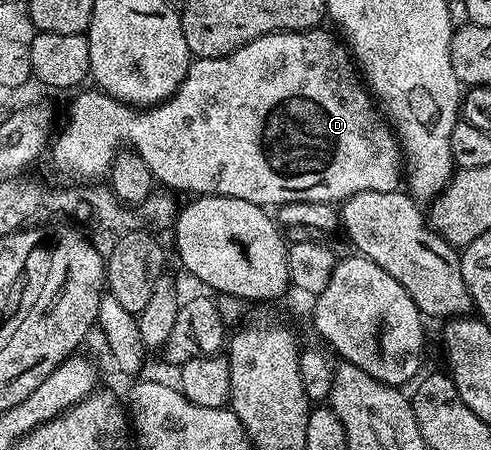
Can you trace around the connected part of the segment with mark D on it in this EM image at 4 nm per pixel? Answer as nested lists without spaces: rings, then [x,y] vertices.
[[[325,29],[312,31],[272,31],[270,35],[259,37],[239,49],[235,53],[215,57],[214,59],[194,58],[189,64],[185,80],[179,85],[179,89],[170,99],[163,103],[156,103],[154,107],[140,108],[130,107],[127,103],[120,103],[115,97],[100,89],[85,91],[81,89],[69,103],[69,116],[65,124],[52,136],[51,146],[47,156],[53,162],[53,167],[61,175],[66,175],[69,181],[97,181],[100,177],[108,176],[113,168],[115,157],[122,149],[132,149],[143,159],[147,169],[151,169],[154,180],[161,183],[162,188],[170,192],[193,191],[194,196],[202,195],[226,195],[227,197],[239,197],[243,201],[251,201],[266,209],[276,209],[282,203],[291,201],[323,201],[334,205],[349,199],[355,193],[364,191],[378,191],[387,193],[396,191],[403,183],[403,156],[397,142],[397,136],[390,124],[383,118],[378,104],[371,98],[350,52],[336,38],[325,32]]]

